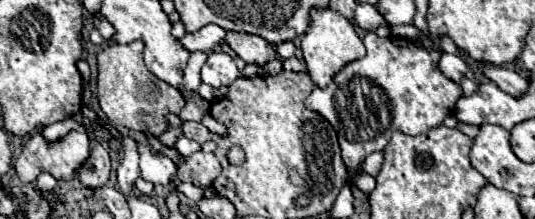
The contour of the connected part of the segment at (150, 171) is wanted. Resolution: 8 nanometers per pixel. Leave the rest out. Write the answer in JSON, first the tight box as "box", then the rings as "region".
{"box":[137,142,177,184],"region":[[[137,142],[139,164],[141,164],[141,178],[153,184],[167,184],[173,180],[177,166],[173,160],[161,156],[149,142]]]}

